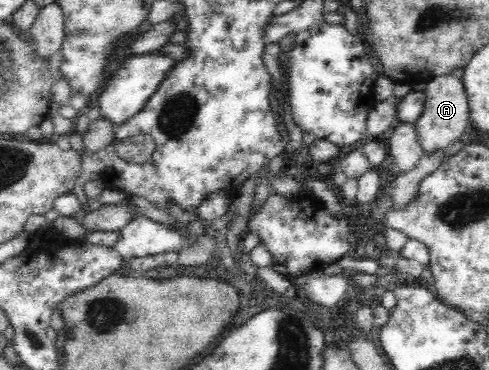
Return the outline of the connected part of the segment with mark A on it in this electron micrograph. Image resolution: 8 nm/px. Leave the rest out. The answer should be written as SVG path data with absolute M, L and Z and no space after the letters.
M458 73L437 75L427 83L424 93L426 99L421 116L413 123L417 141L424 153L444 152L455 141L459 141L469 124L469 105L461 77Z

